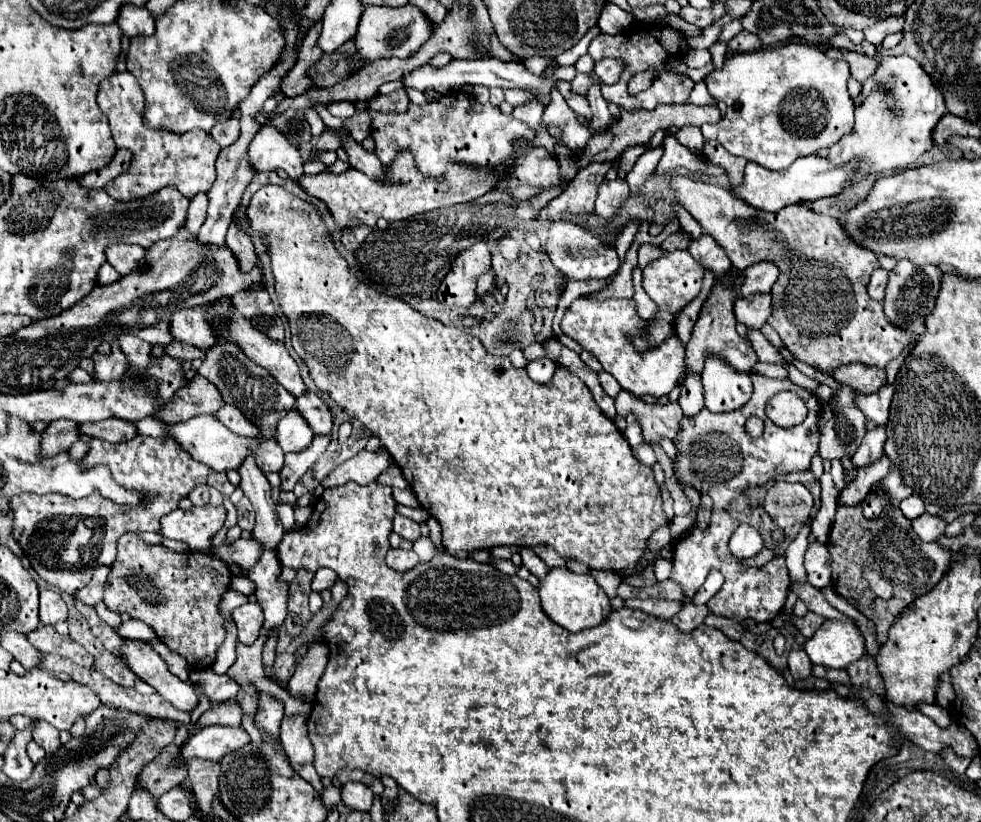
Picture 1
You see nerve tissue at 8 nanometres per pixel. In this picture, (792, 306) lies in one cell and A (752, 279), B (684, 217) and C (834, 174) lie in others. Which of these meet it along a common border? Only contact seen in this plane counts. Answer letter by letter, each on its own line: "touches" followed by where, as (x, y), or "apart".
A: touches (777, 276)
B: touches (692, 216)
C: touches (761, 208)

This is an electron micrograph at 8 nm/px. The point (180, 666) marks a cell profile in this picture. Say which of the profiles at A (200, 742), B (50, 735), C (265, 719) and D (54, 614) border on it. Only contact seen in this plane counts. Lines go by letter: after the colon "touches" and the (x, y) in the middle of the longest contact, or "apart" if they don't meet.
A: apart
B: apart
C: apart
D: apart

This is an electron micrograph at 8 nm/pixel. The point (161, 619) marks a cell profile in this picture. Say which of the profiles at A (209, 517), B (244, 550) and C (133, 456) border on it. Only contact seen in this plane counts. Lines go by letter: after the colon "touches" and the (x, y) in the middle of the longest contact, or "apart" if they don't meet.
A: touches (200, 549)
B: touches (222, 559)
C: touches (120, 537)

